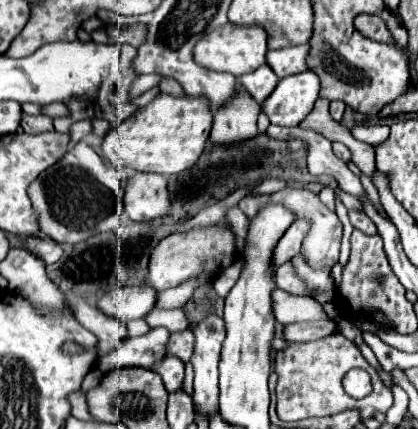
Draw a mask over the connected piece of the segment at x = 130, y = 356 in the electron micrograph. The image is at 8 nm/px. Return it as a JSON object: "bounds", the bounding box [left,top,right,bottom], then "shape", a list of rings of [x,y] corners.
{"bounds":[98,328,170,374],"shape":[[[154,328],[144,336],[126,338],[122,344],[98,360],[98,369],[103,374],[112,372],[114,368],[122,366],[142,366],[148,368],[152,362],[166,356],[164,342],[168,342],[170,332],[166,328]]]}

